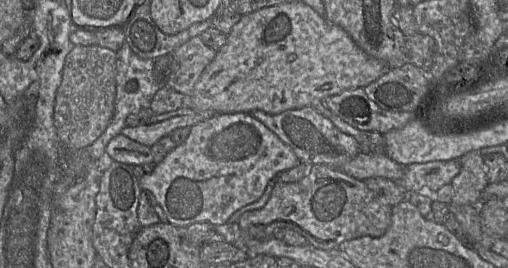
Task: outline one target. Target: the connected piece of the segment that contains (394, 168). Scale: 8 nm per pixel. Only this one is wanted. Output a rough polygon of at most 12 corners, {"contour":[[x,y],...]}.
{"contour":[[360,152],[339,168],[358,180],[399,182],[404,166],[385,154]]}

